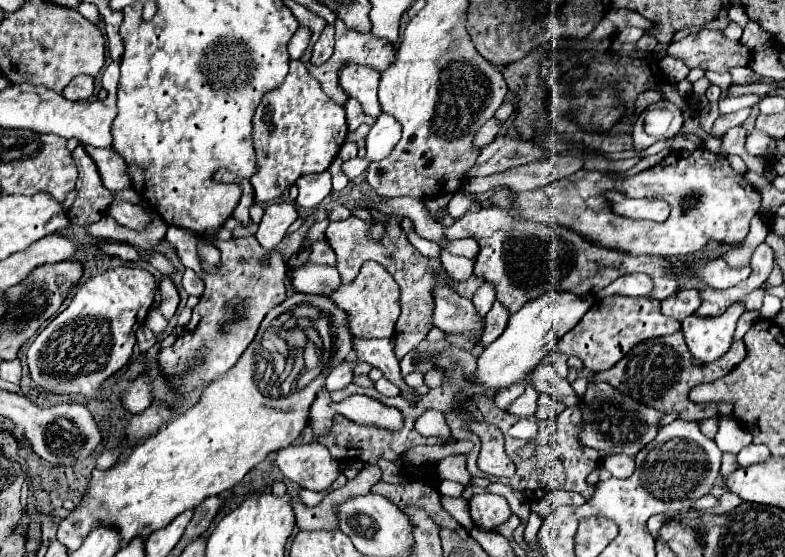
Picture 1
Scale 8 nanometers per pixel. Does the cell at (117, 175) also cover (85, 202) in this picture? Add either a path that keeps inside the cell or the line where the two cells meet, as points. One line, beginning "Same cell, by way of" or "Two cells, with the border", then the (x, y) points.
Two cells, with the border (85, 145), (85, 150), (90, 153), (93, 162), (95, 162), (99, 169), (104, 185), (114, 193)

